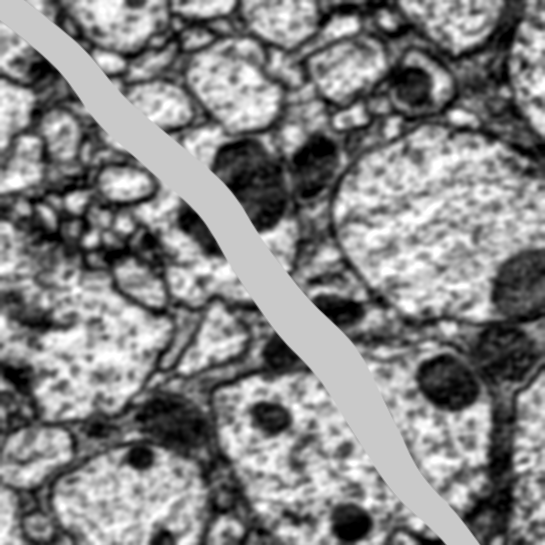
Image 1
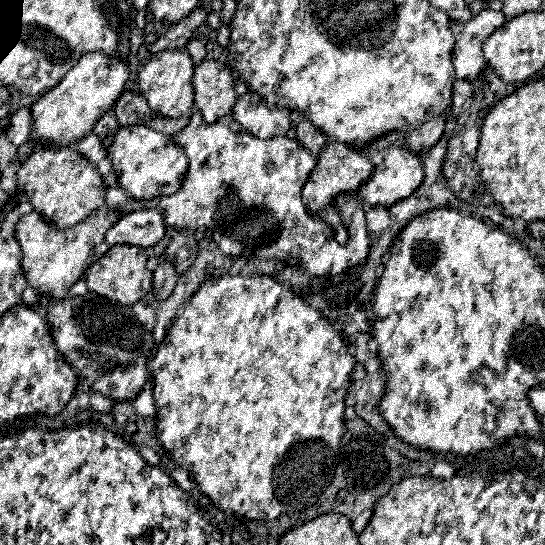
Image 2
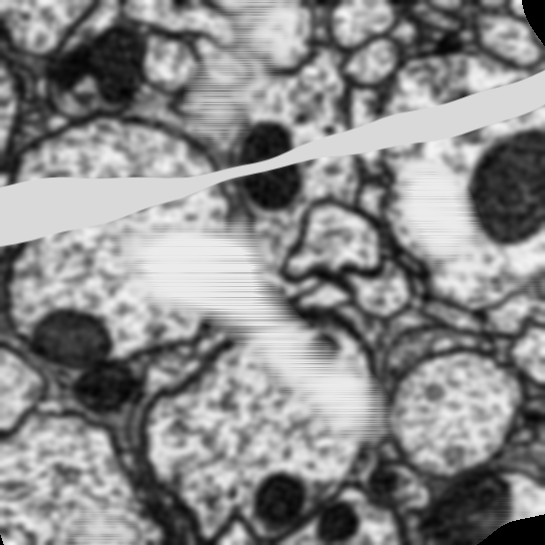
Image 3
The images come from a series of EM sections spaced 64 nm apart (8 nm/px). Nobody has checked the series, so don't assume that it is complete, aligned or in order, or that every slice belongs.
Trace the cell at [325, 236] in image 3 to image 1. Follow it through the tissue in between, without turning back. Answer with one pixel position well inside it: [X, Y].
[134, 277]

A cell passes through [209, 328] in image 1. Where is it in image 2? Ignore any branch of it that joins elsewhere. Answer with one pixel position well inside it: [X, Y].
[395, 172]

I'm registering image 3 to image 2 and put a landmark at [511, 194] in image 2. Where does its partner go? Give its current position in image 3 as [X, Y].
[406, 406]

